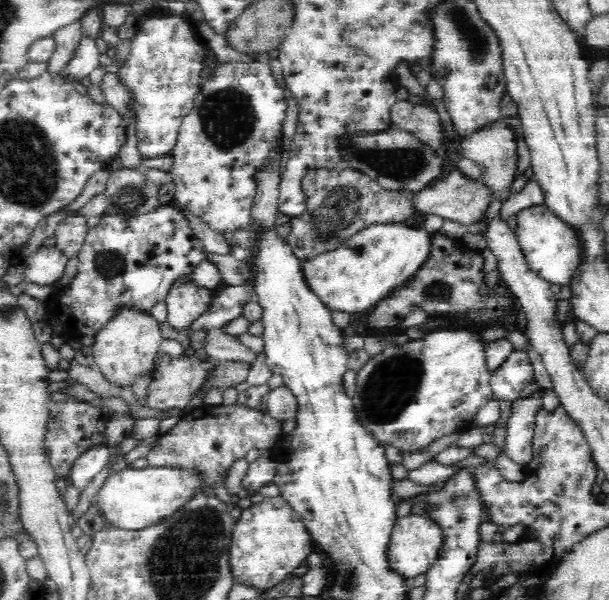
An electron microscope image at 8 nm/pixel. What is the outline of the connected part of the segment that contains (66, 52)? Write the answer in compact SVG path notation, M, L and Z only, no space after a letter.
M80 21L65 26L52 34L55 48L47 70L51 73L58 74L59 71L66 69L68 62L71 60L72 52L77 48L80 38L83 35Z

